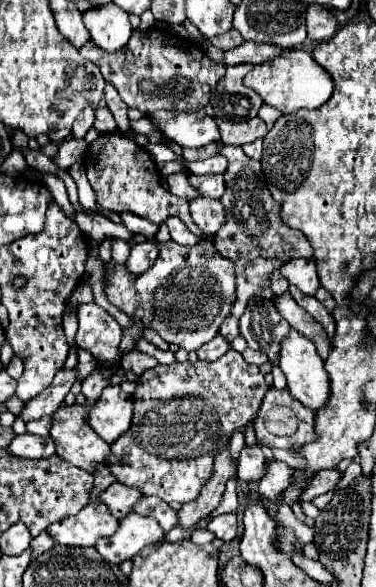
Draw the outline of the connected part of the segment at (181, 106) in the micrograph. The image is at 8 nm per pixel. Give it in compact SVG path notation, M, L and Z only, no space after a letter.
M133 31L125 49L115 53L103 51L93 41L87 41L79 53L99 65L105 81L119 91L121 99L129 107L135 107L141 113L159 109L199 111L209 103L215 83L225 75L225 65L211 61L203 47L195 49L187 43L171 45L163 33L157 35L155 31Z

